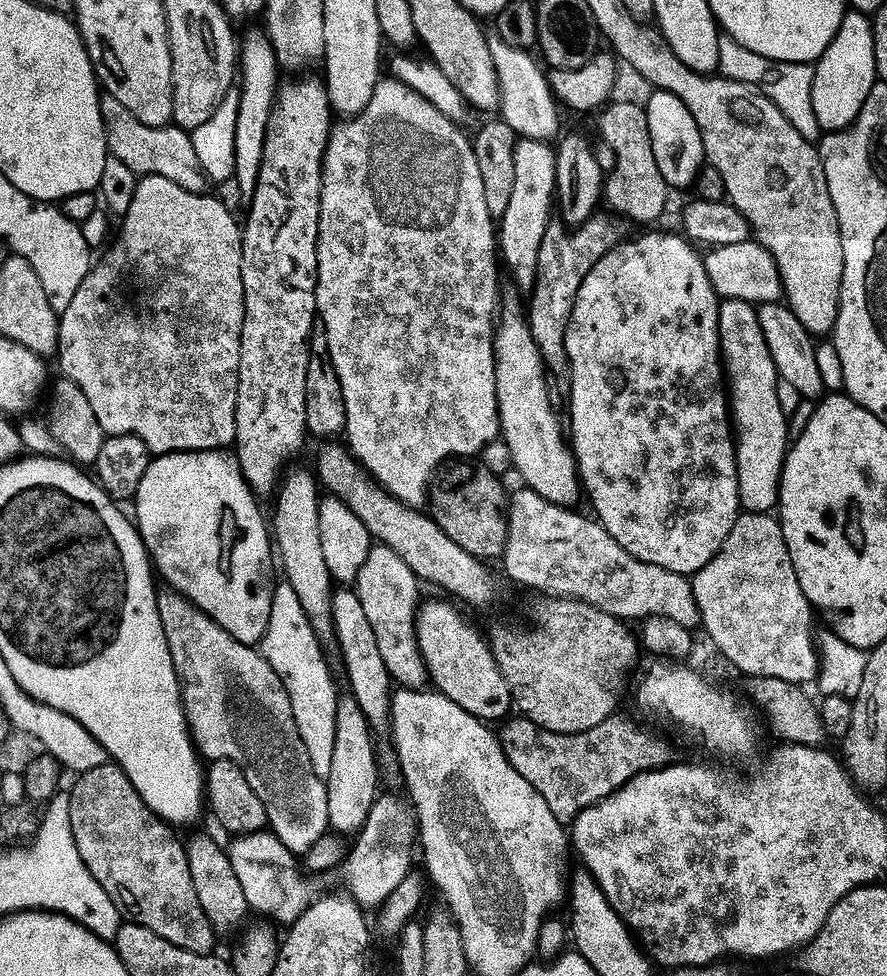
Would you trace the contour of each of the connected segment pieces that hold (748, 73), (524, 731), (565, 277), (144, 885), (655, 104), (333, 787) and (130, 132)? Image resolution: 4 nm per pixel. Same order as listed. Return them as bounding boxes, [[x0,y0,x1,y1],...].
[[716,35,822,142],[499,715,669,826],[526,214,622,406],[70,762,218,955],[643,90,705,189],[326,694,380,834],[100,94,210,192]]

